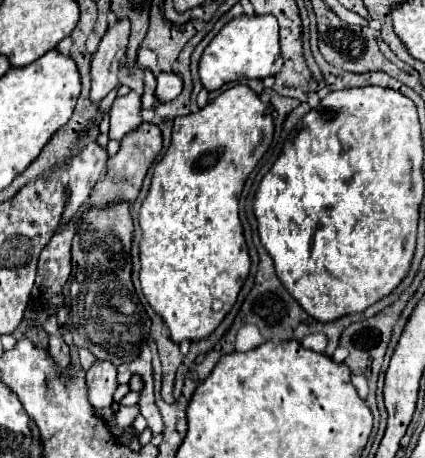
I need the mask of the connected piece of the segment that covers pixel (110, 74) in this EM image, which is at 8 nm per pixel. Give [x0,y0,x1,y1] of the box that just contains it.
[90,18,130,102]

